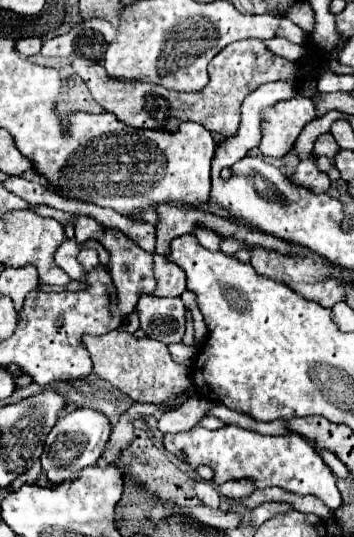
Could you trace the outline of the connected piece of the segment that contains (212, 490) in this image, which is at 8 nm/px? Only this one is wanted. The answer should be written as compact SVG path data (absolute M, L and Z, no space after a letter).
M197 482L195 484L195 494L203 500L203 504L207 504L211 508L219 508L221 496L219 496L219 490L211 482Z

